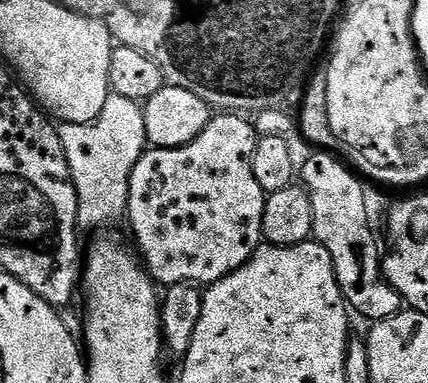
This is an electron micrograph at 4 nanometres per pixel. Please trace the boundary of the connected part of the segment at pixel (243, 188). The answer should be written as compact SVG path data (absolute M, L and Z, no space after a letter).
M214 114L210 118L209 124L205 126L203 133L199 133L199 137L195 137L195 141L191 141L182 147L153 147L146 150L145 154L139 157L139 161L131 173L127 224L129 223L130 229L133 230L134 241L132 240L132 242L135 244L140 258L145 264L145 270L149 272L149 276L153 279L154 283L160 285L162 288L174 287L180 283L192 283L194 285L217 283L233 271L239 270L263 243L261 230L263 229L263 209L265 208L267 192L261 188L259 181L255 181L255 169L251 169L251 157L255 157L255 145L259 138L257 128L250 120L249 123L245 120L248 118L242 117L240 114L217 114Z

